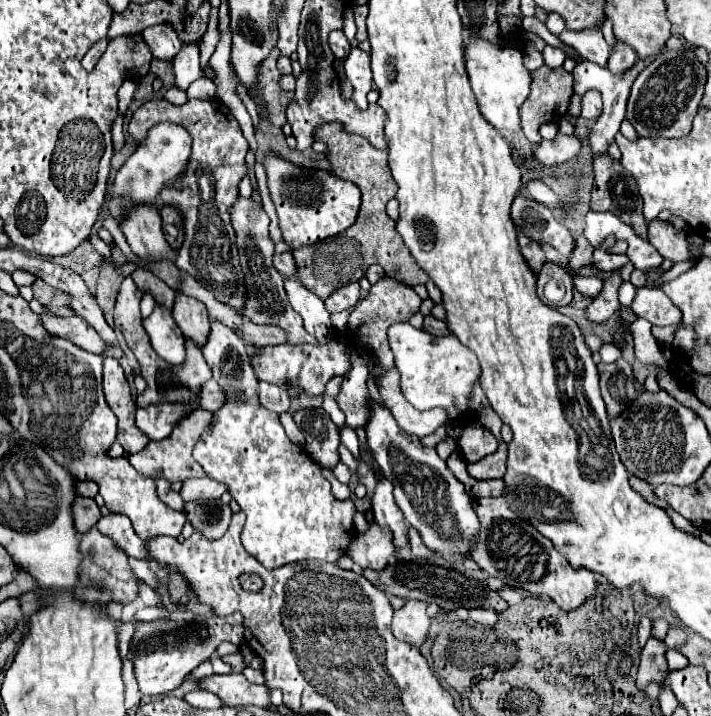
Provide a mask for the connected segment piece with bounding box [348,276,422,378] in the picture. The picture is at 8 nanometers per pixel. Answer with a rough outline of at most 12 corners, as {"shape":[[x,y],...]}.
{"shape":[[386,276],[348,320],[350,336],[394,366],[386,330],[410,322],[422,298]]}

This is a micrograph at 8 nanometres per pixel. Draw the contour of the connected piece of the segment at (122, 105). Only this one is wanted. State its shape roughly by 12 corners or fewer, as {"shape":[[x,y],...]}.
{"shape":[[126,80],[118,90],[118,110],[126,114],[136,82]]}

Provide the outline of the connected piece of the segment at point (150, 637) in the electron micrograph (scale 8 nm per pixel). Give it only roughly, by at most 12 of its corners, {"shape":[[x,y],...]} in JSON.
{"shape":[[242,614],[140,622],[132,666],[146,696],[176,690]]}

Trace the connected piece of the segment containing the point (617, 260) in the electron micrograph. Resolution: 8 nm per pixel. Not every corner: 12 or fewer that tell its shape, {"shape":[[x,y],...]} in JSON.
{"shape":[[614,238],[592,252],[592,266],[614,272],[628,264],[626,254],[610,254]]}

